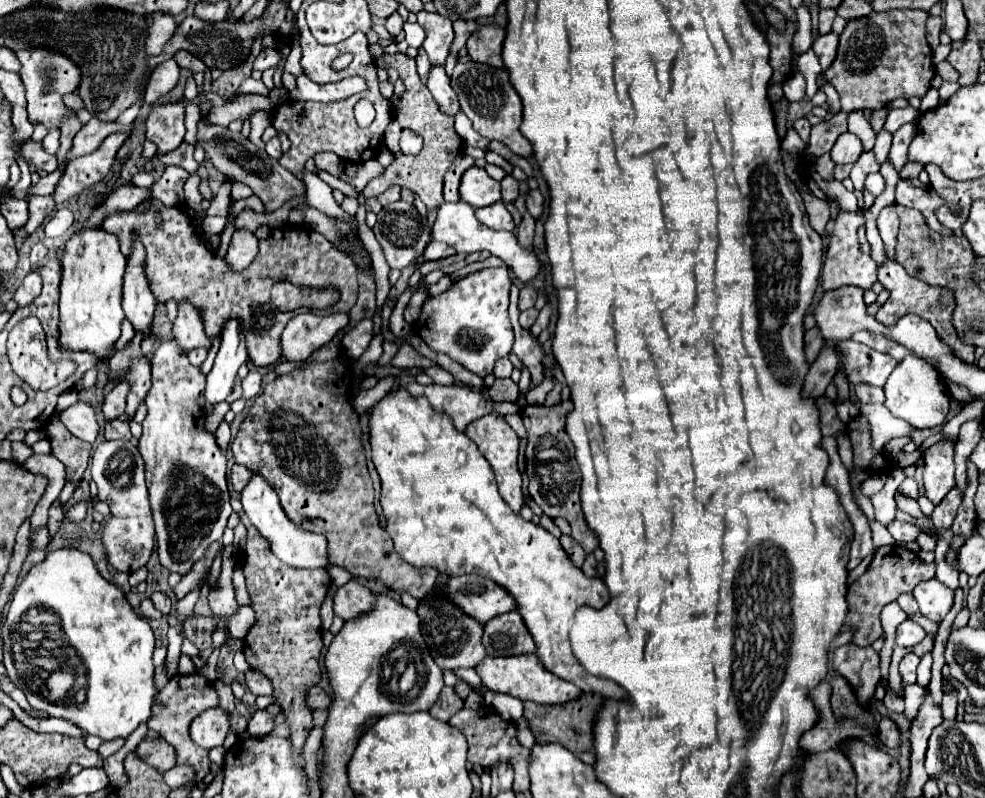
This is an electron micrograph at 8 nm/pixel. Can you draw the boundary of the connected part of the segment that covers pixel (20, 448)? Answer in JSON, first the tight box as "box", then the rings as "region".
{"box":[12,442,32,464],"region":[[[12,442],[12,458],[18,462],[18,464],[24,464],[32,454],[32,448],[26,446],[24,442]]]}

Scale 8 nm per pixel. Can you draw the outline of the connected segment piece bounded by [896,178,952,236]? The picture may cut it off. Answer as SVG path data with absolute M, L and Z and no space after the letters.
M914 178L914 180L900 180L898 182L898 186L896 186L896 202L902 204L902 206L920 210L922 216L924 216L924 220L926 220L926 224L932 230L942 232L944 236L952 234L952 230L940 226L938 220L936 220L936 216L934 216L934 208L943 205L943 200L933 188L922 184L918 178Z

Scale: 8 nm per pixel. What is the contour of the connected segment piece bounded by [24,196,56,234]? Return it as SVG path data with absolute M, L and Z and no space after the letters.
M32 196L28 200L28 208L30 208L30 220L28 220L28 224L26 224L24 230L28 234L32 234L54 212L56 202L54 202L52 196Z

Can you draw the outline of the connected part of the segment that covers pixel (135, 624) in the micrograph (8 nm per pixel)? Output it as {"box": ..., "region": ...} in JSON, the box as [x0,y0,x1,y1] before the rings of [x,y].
{"box":[4,550,156,740],"region":[[[54,550],[48,554],[48,558],[34,566],[24,580],[20,580],[20,586],[16,588],[14,600],[10,604],[10,612],[6,618],[6,628],[4,628],[4,648],[10,648],[12,638],[12,626],[18,624],[22,620],[22,616],[26,614],[28,608],[32,606],[44,606],[54,610],[60,616],[60,626],[62,632],[66,634],[68,642],[72,644],[72,648],[82,656],[82,662],[88,670],[88,698],[84,704],[78,704],[76,708],[62,708],[62,714],[52,714],[52,716],[60,716],[68,722],[74,722],[76,726],[80,726],[86,734],[94,734],[98,738],[106,740],[114,740],[114,738],[128,738],[142,722],[148,722],[152,716],[152,706],[156,702],[156,686],[154,686],[154,662],[152,662],[152,654],[154,654],[154,634],[152,628],[146,620],[142,620],[132,606],[128,604],[126,596],[122,594],[120,588],[116,588],[114,584],[106,582],[100,572],[96,570],[92,558],[80,550]]]}

